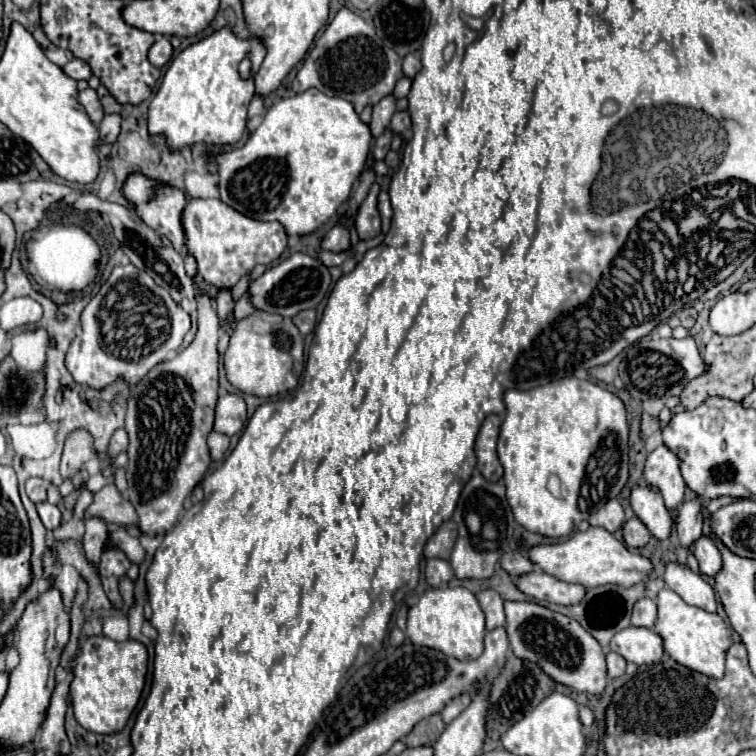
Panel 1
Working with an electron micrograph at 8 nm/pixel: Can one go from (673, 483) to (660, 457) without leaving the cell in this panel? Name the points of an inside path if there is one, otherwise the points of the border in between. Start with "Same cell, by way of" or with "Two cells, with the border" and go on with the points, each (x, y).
Same cell, by way of (668, 470)

